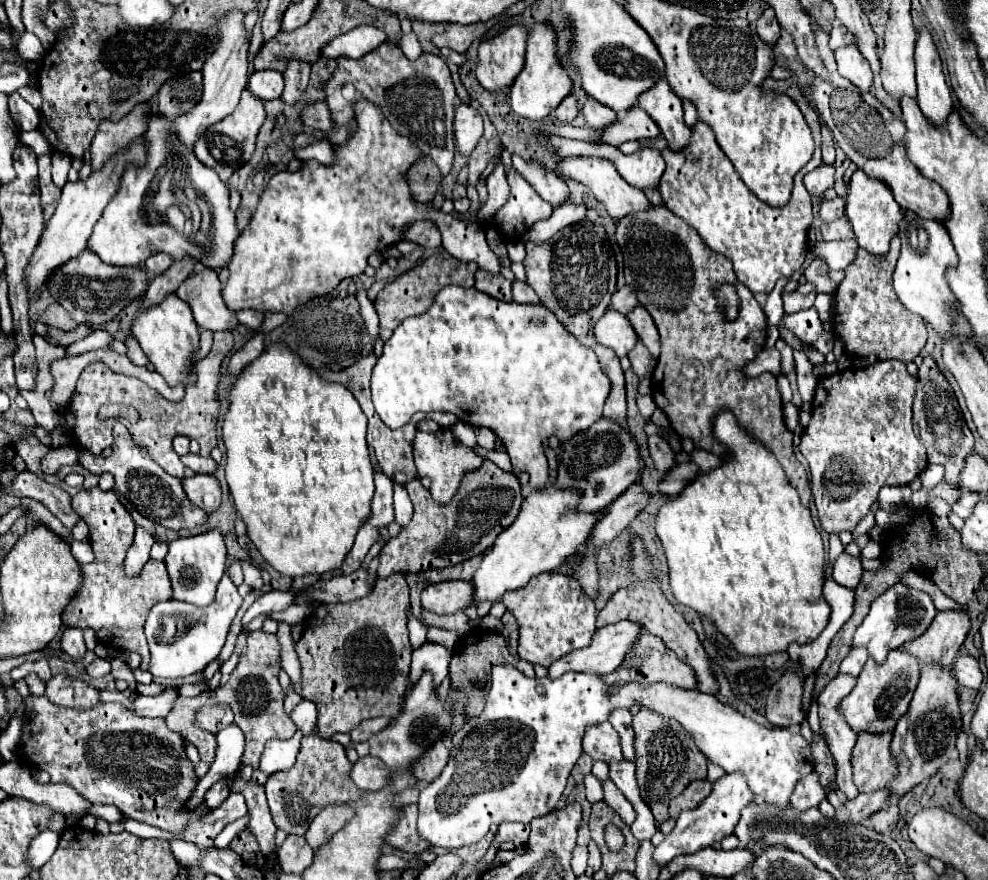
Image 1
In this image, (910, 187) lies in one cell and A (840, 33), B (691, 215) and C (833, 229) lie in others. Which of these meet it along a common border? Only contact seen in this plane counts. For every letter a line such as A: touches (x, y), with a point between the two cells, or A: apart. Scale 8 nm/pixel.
A: touches (829, 45)
B: touches (817, 112)
C: apart

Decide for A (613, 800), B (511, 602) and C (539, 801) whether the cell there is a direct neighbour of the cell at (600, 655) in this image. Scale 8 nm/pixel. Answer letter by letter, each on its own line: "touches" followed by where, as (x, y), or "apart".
A: apart
B: touches (575, 649)
C: touches (576, 671)

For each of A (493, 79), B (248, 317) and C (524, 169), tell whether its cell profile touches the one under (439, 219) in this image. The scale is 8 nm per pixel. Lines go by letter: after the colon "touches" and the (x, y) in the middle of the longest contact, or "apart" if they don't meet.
A: apart
B: touches (251, 309)
C: apart

